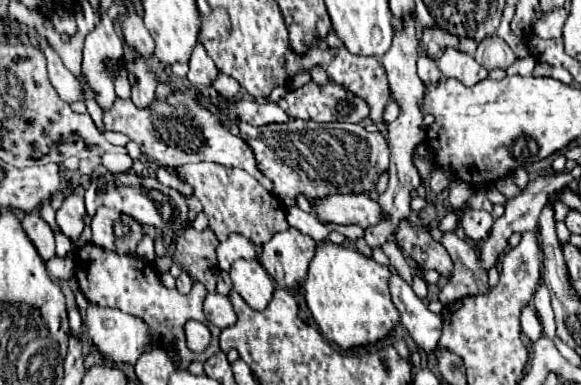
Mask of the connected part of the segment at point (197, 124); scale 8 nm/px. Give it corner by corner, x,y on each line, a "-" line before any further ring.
177,91
165,101
153,101
147,109
137,109
131,99
117,99
111,111
105,111
105,129
127,133
131,141
135,141
141,151
153,159
159,167
177,167
185,163
197,161
215,161
225,167
237,167
253,175
265,189
273,189
273,183
257,169
255,155
251,147
241,139
233,137
229,129
225,129
217,115
213,115
207,107
195,103
195,91

